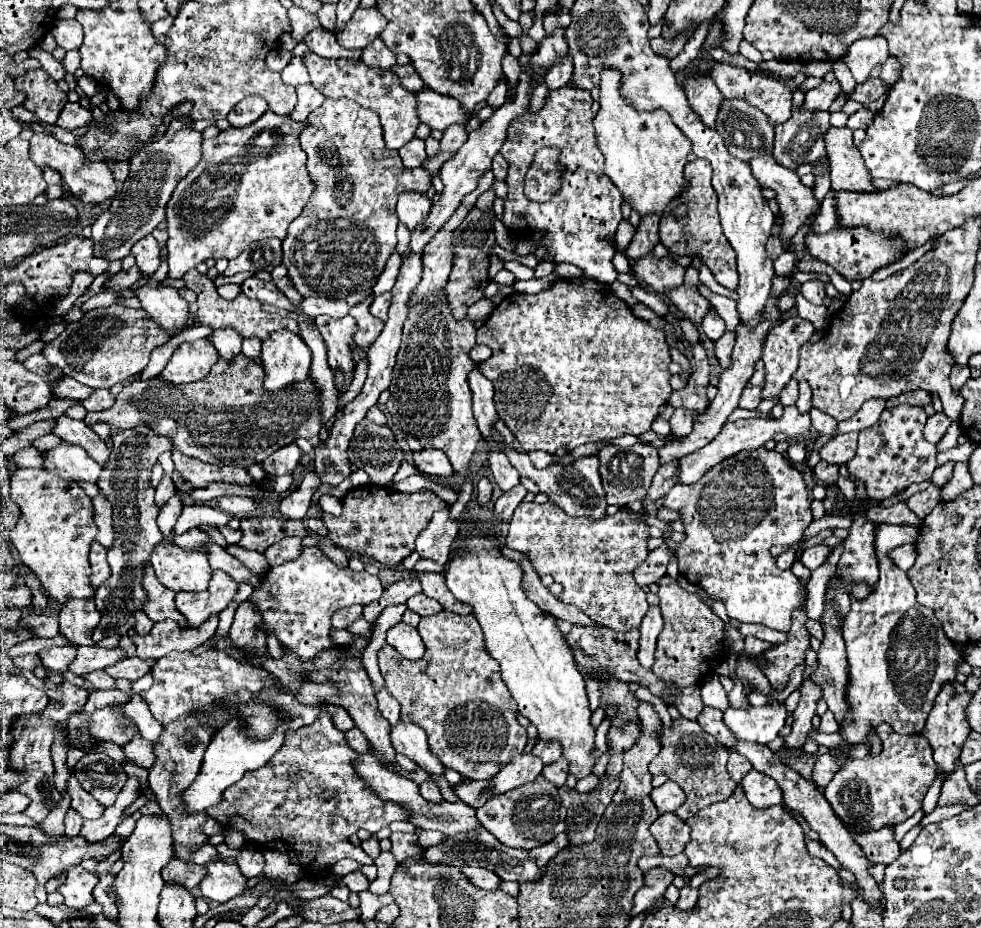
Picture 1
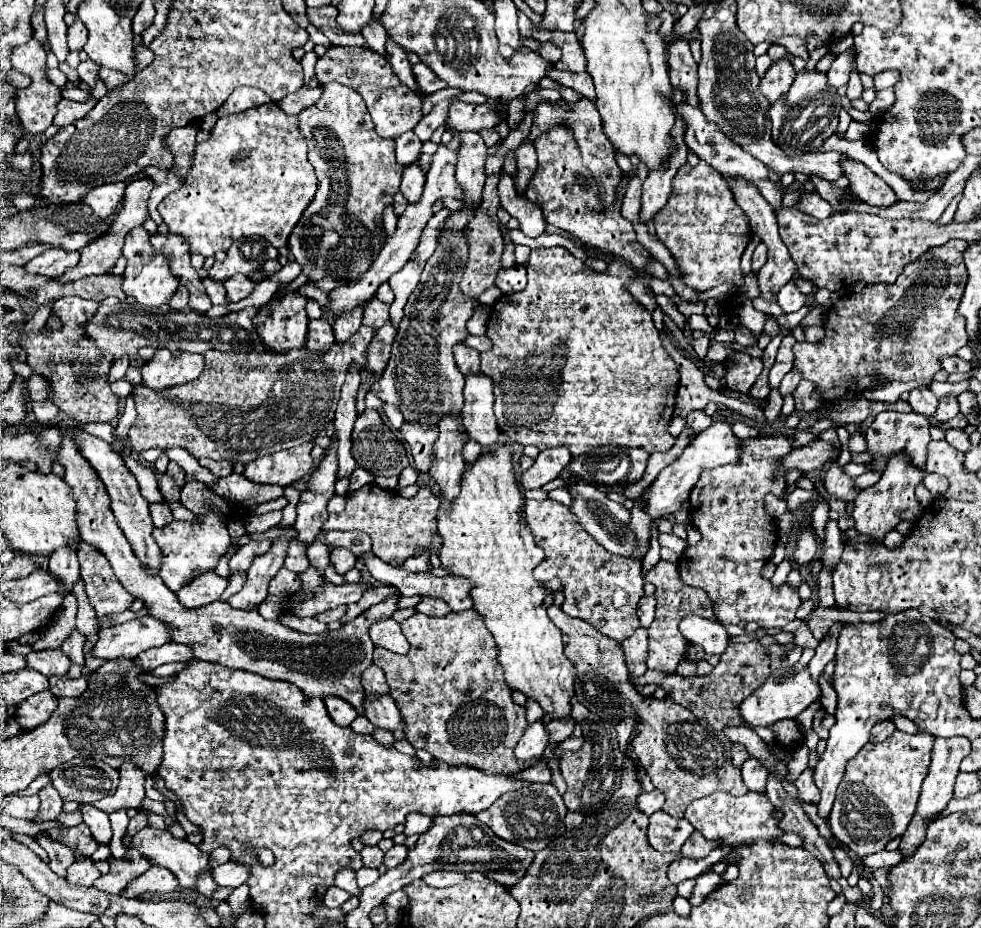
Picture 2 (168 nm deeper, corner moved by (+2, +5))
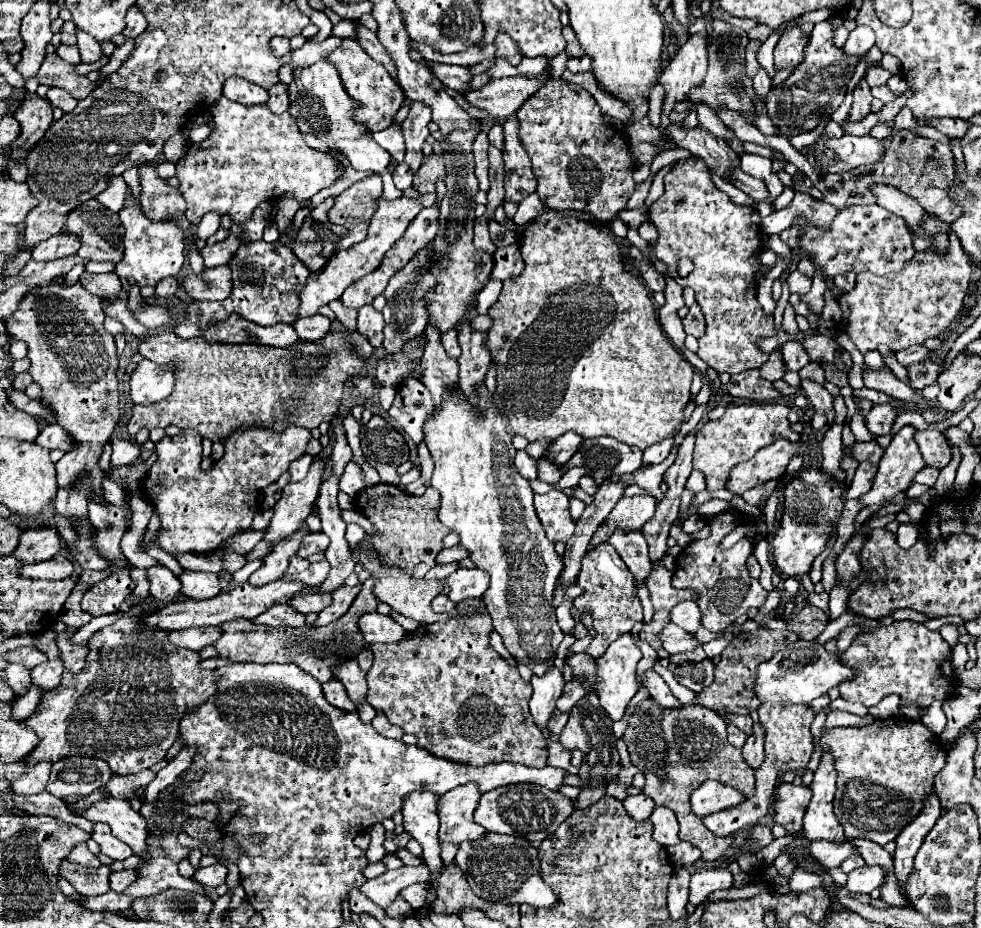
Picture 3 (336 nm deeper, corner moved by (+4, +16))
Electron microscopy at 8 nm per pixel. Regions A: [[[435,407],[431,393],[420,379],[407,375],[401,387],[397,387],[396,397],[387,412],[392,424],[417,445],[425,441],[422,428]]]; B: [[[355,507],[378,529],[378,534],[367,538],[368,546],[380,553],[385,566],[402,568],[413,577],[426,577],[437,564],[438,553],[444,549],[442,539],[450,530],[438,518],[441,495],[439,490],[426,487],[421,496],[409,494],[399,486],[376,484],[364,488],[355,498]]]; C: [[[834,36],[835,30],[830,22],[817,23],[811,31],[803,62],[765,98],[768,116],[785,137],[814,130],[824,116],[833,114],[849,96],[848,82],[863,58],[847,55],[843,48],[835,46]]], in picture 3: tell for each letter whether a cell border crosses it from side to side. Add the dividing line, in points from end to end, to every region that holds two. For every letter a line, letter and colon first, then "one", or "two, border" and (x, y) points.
A: one
B: one
C: one

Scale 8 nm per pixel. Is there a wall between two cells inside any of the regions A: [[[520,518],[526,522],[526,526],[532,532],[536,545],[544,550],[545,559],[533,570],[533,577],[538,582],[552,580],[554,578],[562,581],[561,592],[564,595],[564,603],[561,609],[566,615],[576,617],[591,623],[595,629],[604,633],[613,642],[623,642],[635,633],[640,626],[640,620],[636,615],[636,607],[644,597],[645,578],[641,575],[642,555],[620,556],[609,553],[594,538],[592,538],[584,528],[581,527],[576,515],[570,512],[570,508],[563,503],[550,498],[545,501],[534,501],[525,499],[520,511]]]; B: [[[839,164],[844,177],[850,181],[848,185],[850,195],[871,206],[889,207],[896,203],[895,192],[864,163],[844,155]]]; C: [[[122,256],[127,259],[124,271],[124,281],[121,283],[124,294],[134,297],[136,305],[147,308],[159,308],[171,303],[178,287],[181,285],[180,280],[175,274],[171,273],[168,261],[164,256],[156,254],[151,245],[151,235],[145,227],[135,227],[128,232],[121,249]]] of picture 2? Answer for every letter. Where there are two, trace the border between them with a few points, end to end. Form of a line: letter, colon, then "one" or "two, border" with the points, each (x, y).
A: one
B: one
C: one

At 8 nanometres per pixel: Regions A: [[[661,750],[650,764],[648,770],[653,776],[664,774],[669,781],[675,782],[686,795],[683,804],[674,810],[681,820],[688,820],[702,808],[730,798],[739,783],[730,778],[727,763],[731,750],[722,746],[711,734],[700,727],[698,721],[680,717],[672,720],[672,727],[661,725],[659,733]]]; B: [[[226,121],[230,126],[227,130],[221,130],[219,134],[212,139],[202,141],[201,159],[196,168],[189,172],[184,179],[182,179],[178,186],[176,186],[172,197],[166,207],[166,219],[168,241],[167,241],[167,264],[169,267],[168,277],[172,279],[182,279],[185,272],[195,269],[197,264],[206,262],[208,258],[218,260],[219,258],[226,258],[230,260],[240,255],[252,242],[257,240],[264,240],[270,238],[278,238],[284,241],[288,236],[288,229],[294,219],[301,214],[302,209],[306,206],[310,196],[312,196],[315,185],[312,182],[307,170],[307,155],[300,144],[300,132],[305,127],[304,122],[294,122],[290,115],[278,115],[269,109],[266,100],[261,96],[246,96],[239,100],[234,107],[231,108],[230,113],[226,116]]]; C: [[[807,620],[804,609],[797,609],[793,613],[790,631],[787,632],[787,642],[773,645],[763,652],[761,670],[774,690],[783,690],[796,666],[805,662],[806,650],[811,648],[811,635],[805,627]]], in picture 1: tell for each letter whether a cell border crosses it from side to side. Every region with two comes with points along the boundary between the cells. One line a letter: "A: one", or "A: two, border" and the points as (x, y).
A: one
B: two, border (269, 109), (246, 125), (241, 127), (230, 125)
C: one

